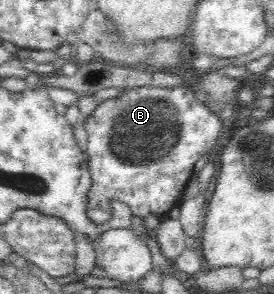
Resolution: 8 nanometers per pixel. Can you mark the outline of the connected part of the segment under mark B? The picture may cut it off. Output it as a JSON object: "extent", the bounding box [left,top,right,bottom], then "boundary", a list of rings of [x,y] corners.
{"extent":[84,86,222,222],"boundary":[[[176,86],[175,88],[160,89],[157,87],[137,87],[129,88],[127,92],[115,99],[108,99],[100,102],[87,120],[84,122],[85,129],[88,133],[87,151],[85,152],[90,176],[92,176],[92,191],[88,193],[88,218],[92,222],[104,222],[109,219],[110,210],[107,206],[111,200],[118,200],[130,207],[132,214],[143,218],[150,214],[155,214],[157,217],[165,213],[172,213],[178,203],[181,201],[182,194],[194,174],[194,166],[202,155],[209,153],[212,146],[215,145],[218,135],[222,129],[222,118],[214,113],[209,106],[204,102],[198,90],[190,89],[189,87]]]}

